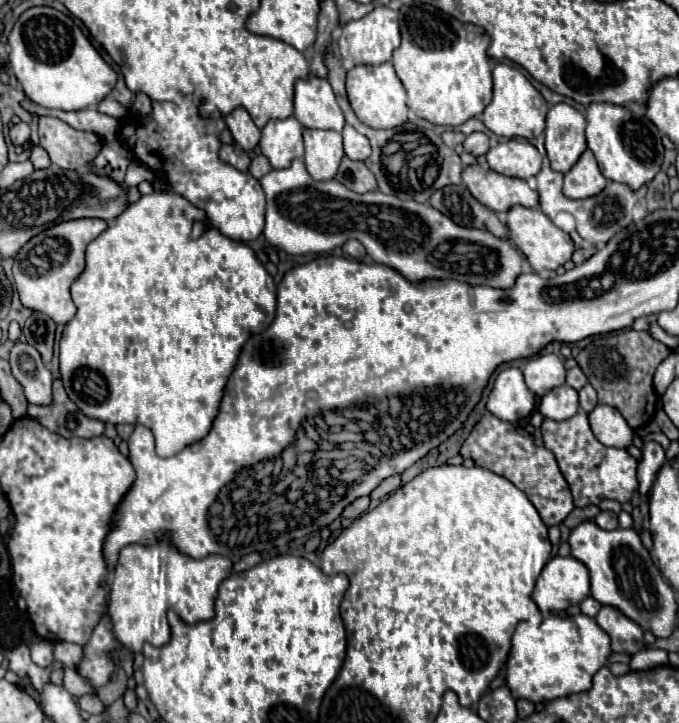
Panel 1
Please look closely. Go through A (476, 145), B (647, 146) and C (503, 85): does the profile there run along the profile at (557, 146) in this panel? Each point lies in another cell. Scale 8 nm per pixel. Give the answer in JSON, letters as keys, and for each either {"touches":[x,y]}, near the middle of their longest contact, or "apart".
{"A":"apart","B":{"touches":[584,131]},"C":{"touches":[545,119]}}

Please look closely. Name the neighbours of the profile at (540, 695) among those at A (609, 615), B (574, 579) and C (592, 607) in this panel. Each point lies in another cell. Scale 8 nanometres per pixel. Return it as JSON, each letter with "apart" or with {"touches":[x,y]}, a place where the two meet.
{"A":{"touches":[604,631]},"B":{"touches":[553,613]},"C":{"touches":[588,615]}}

